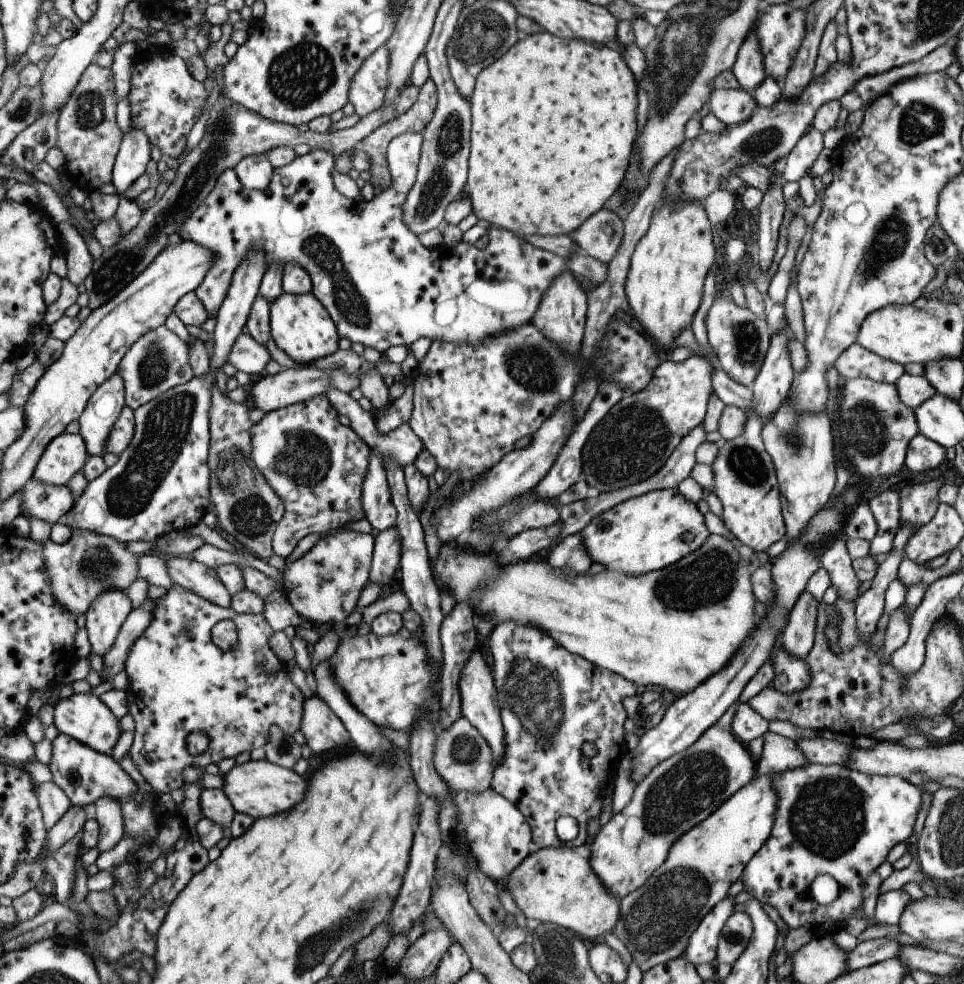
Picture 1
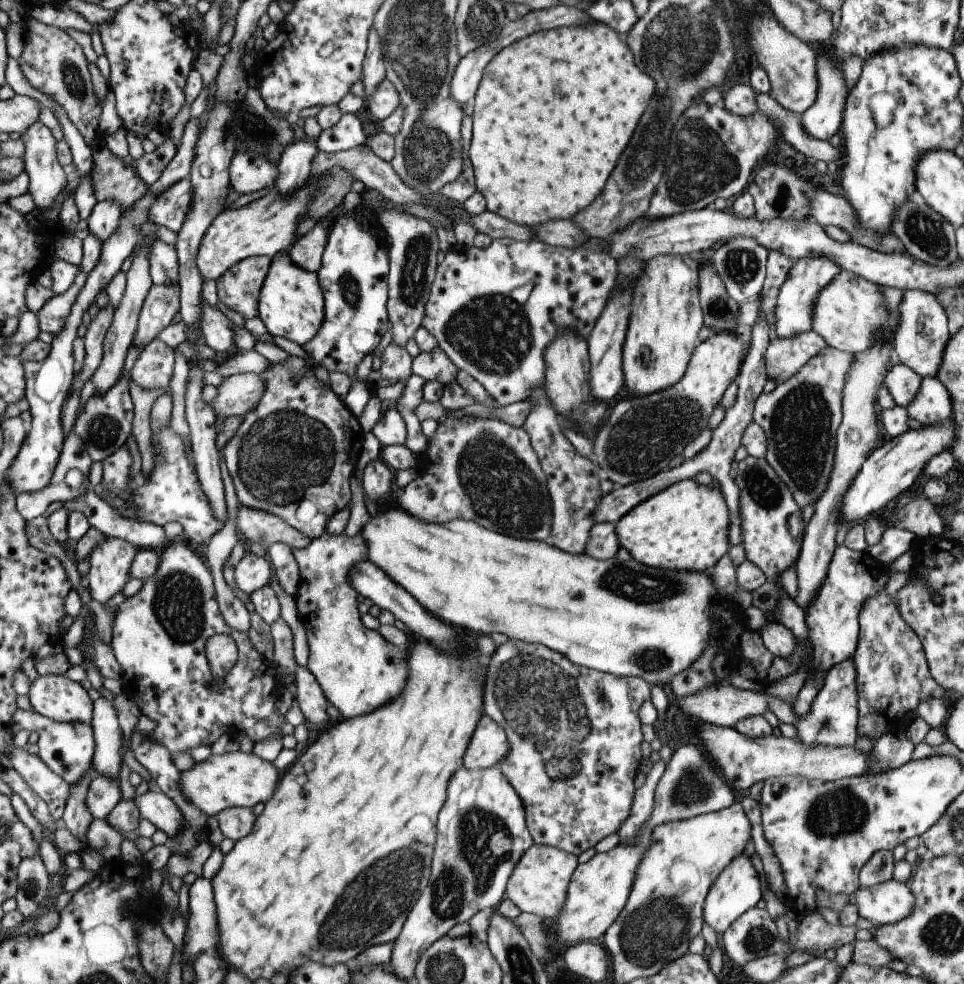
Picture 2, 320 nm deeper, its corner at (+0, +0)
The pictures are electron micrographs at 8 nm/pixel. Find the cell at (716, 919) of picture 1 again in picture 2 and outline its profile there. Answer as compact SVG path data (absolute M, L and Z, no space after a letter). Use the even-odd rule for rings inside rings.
M744 853L739 854L719 872L719 876L711 884L702 907L702 922L719 937L733 920L755 907L760 895L758 873L755 872L750 859Z

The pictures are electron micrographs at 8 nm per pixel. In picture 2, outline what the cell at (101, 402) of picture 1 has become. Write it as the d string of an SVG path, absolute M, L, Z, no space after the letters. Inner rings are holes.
M152 284L142 303L130 346L143 348L151 340L157 339L157 334L166 328L177 314L178 307L177 284Z

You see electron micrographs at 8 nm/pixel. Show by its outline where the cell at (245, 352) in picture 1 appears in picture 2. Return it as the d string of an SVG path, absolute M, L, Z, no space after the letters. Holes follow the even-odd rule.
M201 301L201 318L199 328L203 344L217 354L235 354L238 350L233 340L233 323L223 316L216 307Z

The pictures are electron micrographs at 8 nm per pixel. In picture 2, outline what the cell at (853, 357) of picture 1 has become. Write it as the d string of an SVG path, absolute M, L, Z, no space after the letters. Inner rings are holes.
M813 330L789 336L789 338L771 339L765 352L765 373L775 385L785 382L793 376L809 358L825 350L825 340Z

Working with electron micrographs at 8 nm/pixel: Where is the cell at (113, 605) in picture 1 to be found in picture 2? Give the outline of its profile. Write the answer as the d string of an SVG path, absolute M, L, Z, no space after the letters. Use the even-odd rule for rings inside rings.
M107 536L88 555L88 591L91 600L103 604L129 580L129 566L138 550L129 542Z

